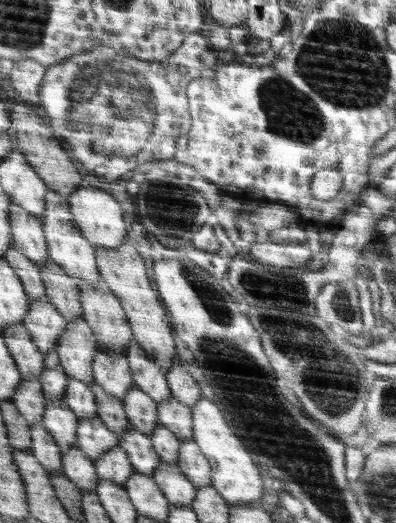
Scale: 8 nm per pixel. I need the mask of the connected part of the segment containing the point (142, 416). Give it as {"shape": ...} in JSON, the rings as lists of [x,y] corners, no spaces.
{"shape":[[[136,385],[130,388],[121,401],[130,425],[147,437],[160,425],[157,404]]]}

